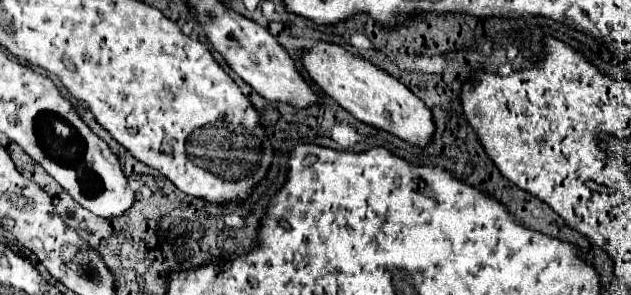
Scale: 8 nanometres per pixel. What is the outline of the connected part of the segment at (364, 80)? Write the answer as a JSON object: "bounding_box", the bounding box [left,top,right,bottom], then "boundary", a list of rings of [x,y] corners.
{"bounding_box":[303,43,433,145],"boundary":[[[315,43],[313,49],[303,53],[303,65],[315,83],[347,109],[359,121],[393,133],[411,145],[429,145],[433,141],[433,115],[405,85],[377,69],[373,63],[351,55],[347,49],[333,43]]]}

